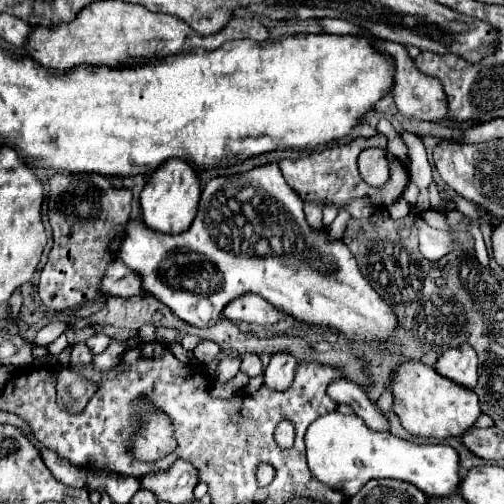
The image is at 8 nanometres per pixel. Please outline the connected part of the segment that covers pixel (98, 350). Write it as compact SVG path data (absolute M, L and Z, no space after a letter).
M95 334L95 336L91 336L89 340L87 340L87 346L89 346L89 350L91 350L91 354L93 356L97 356L97 354L103 354L105 350L107 350L107 346L111 344L111 336L107 336L107 334Z

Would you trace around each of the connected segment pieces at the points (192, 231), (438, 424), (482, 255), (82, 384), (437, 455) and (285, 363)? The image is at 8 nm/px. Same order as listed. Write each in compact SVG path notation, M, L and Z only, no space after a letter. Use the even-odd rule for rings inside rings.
M277 164L259 166L235 176L211 178L203 188L197 216L187 232L171 236L151 230L139 218L131 218L119 258L141 278L143 292L159 298L159 302L163 302L177 318L195 328L213 326L231 300L253 292L297 320L335 328L343 338L367 340L377 346L393 340L393 310L369 286L357 268L355 256L341 240L331 242L327 240L325 230L315 232L309 228L303 200L291 190L291 186L287 186Z
M407 360L399 364L399 368L391 376L389 390L393 394L391 410L399 418L401 426L415 436L431 436L437 440L463 436L473 428L477 416L481 414L479 398L473 390L467 390L443 378L435 372L435 368L425 366L419 360Z
M481 233L474 235L475 238L475 253L479 263L482 264L492 275L493 272L489 266L489 255L484 243L483 237Z
M61 368L57 382L57 404L67 412L81 412L89 398L97 392L97 384L81 374L71 372L69 368Z
M331 412L319 416L305 434L307 464L313 476L347 498L355 496L373 478L395 478L417 486L427 496L449 496L459 492L459 458L451 446L413 444L389 432L371 430L357 414Z
M287 352L273 354L271 362L265 370L265 384L271 390L279 390L279 392L287 390L287 386L291 386L293 378L295 378L295 368L297 368L297 362L291 354L287 354Z

